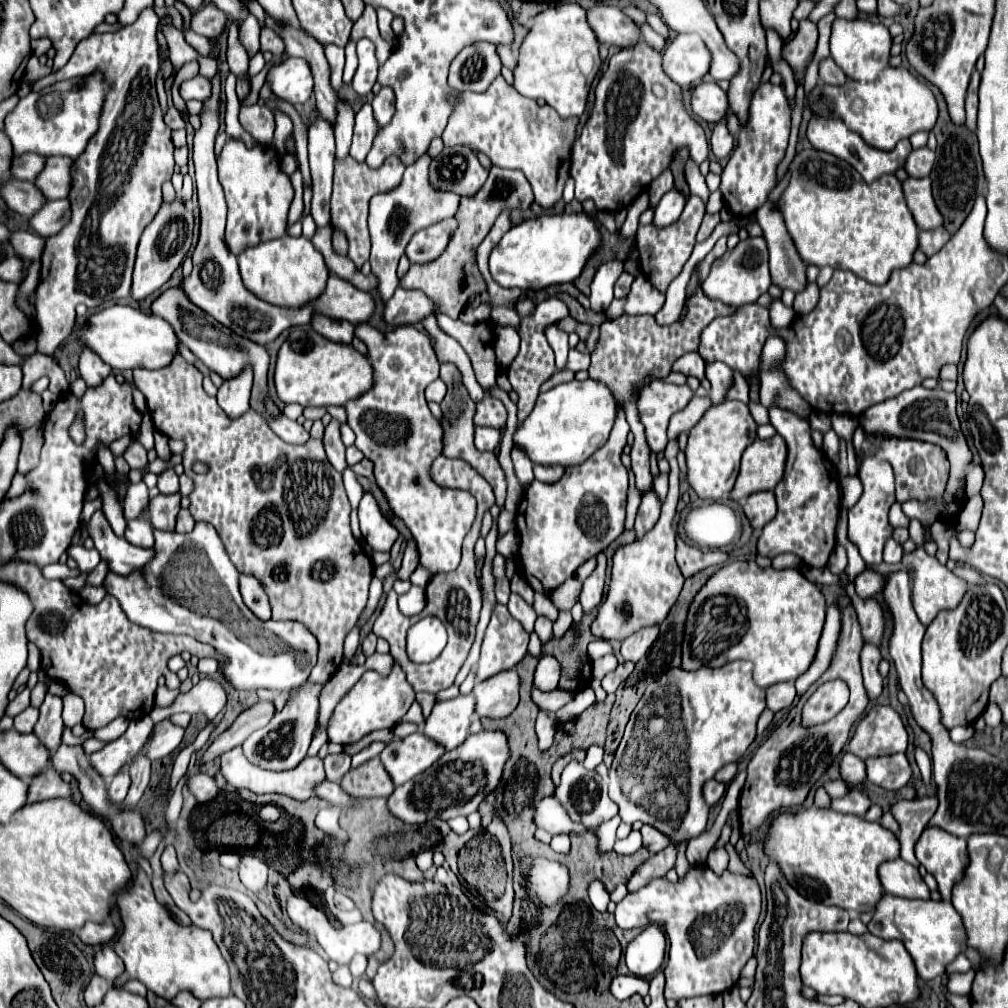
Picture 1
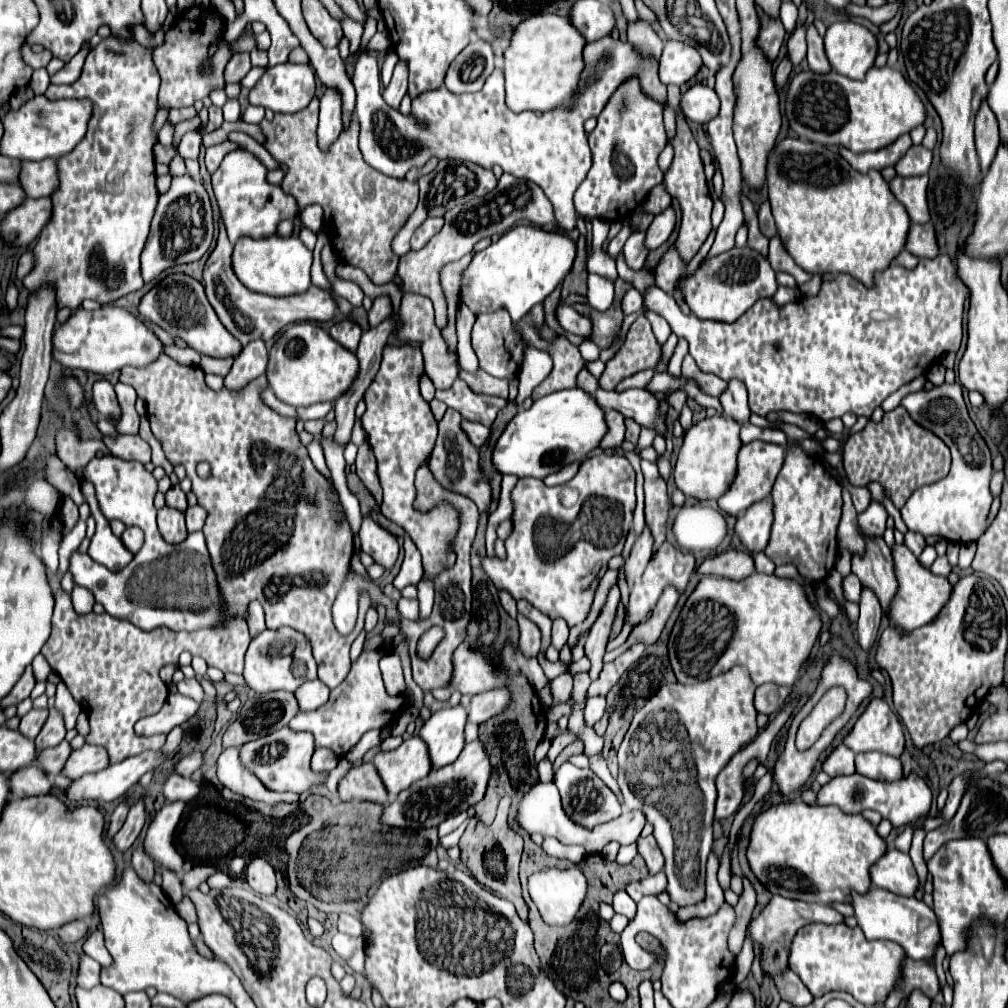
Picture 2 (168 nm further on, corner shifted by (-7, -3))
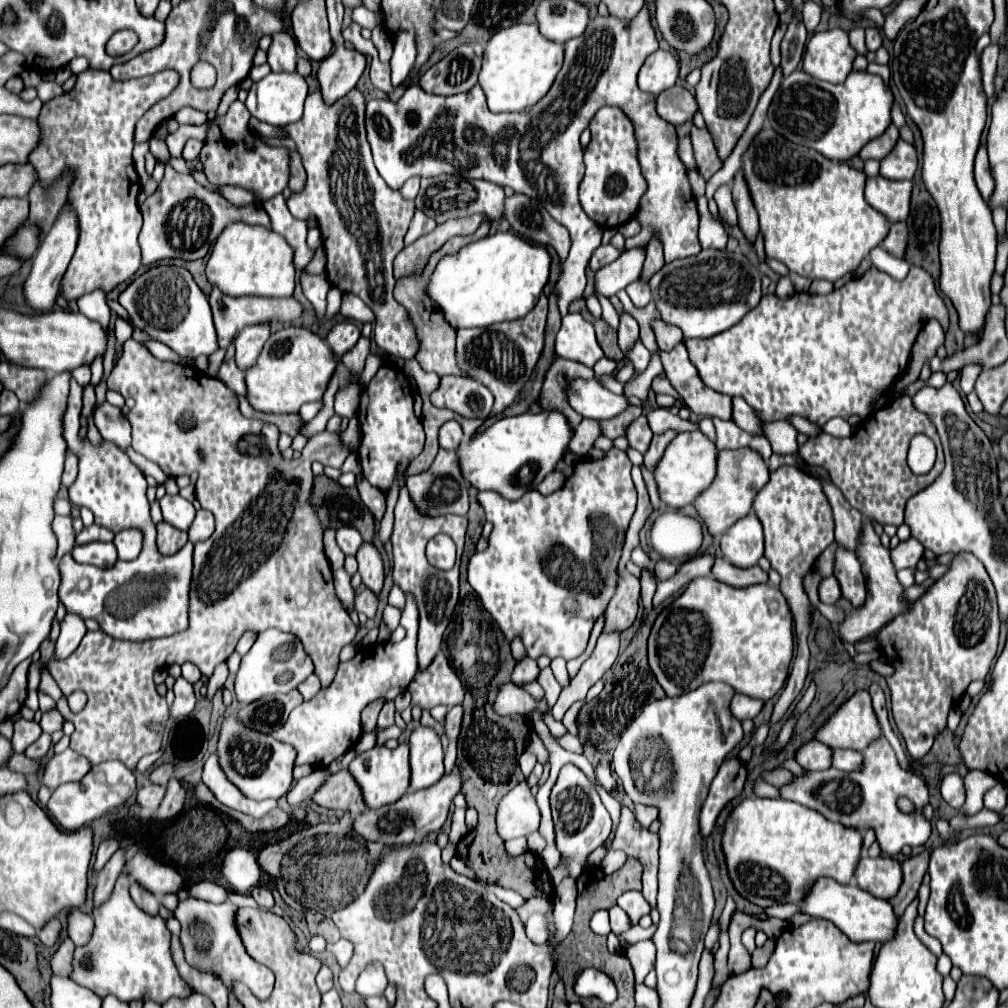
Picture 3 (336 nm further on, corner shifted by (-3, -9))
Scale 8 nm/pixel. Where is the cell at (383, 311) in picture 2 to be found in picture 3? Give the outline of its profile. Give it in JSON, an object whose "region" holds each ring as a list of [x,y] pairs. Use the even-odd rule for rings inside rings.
{"region":[[[360,338],[360,342],[348,352],[348,356],[342,358],[342,364],[348,370],[352,370],[352,374],[360,374],[368,354],[370,354],[370,338]]]}

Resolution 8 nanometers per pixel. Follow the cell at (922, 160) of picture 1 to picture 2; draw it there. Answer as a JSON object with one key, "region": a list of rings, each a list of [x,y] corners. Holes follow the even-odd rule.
{"region":[[[912,146],[896,162],[894,170],[898,176],[922,176],[922,174],[928,174],[930,164],[932,164],[932,152],[924,146]]]}

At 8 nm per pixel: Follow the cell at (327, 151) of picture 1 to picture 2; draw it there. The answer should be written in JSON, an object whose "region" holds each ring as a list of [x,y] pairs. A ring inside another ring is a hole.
{"region":[[[328,88],[320,98],[320,124],[318,124],[320,148],[326,150],[338,138],[340,132],[342,132],[340,92],[336,92],[336,88]]]}

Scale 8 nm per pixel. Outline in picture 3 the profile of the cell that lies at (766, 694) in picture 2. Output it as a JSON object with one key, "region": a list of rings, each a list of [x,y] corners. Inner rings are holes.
{"region":[[[736,694],[730,704],[730,710],[738,720],[756,718],[762,708],[764,708],[764,700],[758,700],[758,698],[752,698],[746,694]]]}

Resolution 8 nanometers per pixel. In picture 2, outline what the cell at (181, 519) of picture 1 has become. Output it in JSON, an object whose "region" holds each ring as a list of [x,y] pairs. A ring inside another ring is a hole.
{"region":[[[192,506],[186,510],[186,526],[188,526],[188,532],[196,532],[196,530],[202,530],[204,522],[206,522],[206,516],[208,512],[202,508],[202,506]]]}

